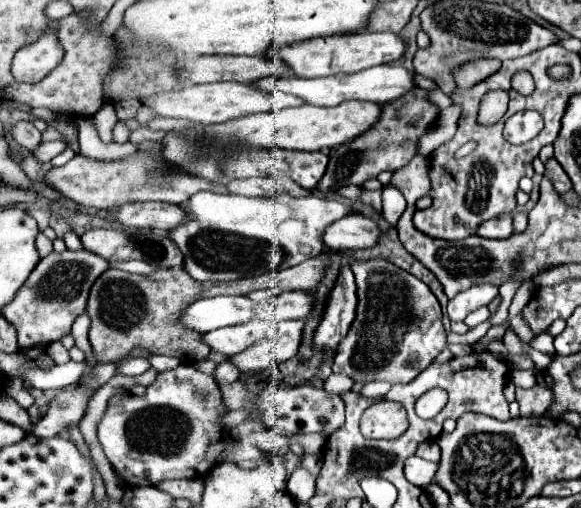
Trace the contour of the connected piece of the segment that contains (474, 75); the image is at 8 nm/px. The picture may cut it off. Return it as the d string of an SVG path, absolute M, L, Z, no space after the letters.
M496 59L468 61L468 65L458 65L456 69L452 69L452 77L458 87L468 89L468 87L480 83L482 79L490 77L492 73L496 73L500 69L500 65L502 65L502 61L496 61Z

